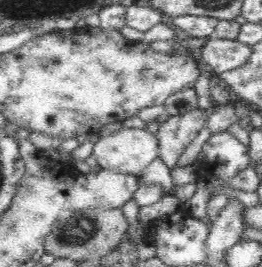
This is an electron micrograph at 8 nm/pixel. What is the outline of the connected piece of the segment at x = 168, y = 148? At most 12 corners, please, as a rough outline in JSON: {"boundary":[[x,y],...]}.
{"boundary":[[196,107],[160,124],[158,157],[166,167],[176,161],[198,132],[206,111]]}

